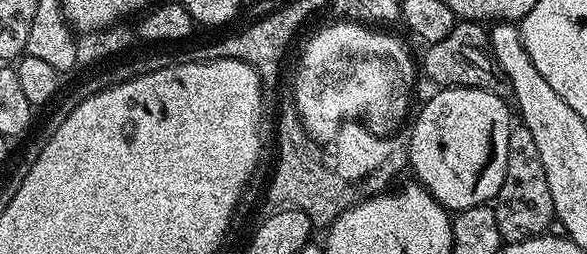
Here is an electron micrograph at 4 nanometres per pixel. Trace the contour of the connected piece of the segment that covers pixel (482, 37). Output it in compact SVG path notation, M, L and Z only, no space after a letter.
M459 20L445 39L440 39L440 43L426 45L424 51L426 54L422 57L422 65L420 61L420 69L426 72L428 80L435 81L435 86L479 89L503 99L511 96L508 75L504 75L504 67L500 67L496 55L490 49L489 32L479 22Z

